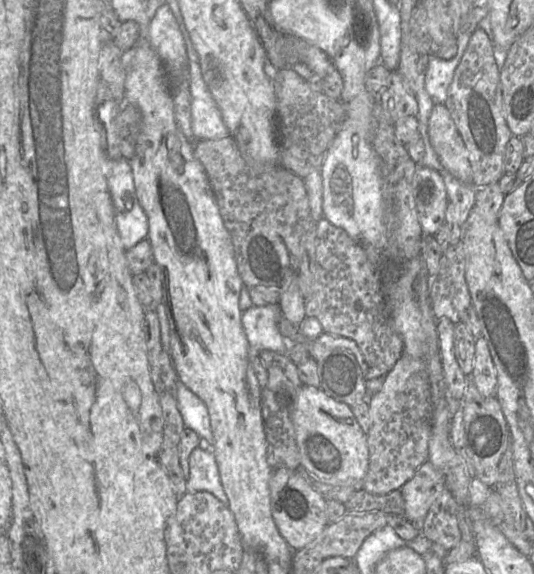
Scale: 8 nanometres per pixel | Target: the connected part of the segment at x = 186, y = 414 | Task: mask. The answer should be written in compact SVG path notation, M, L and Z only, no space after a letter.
M179 379L177 383L177 404L185 427L194 430L202 438L204 445L211 446L213 433L208 408Z

